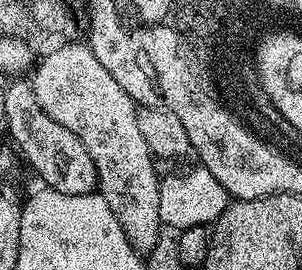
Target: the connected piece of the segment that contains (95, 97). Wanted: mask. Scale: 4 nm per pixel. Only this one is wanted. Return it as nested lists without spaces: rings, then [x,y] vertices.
[[[72,42],[53,46],[56,48],[35,64],[30,75],[34,97],[58,125],[66,125],[86,145],[86,153],[94,161],[99,194],[108,200],[110,211],[118,217],[118,225],[122,225],[133,249],[149,253],[162,236],[158,215],[161,176],[156,175],[157,160],[138,130],[138,104],[110,77],[87,42]]]

